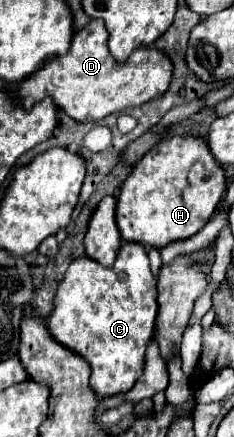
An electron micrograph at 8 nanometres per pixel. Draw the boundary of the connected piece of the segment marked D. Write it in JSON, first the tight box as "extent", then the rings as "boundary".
{"extent":[17,19,171,123],"boundary":[[[91,19],[71,39],[67,55],[49,61],[45,67],[31,73],[17,87],[17,97],[25,109],[31,109],[35,101],[43,101],[47,95],[53,103],[63,109],[71,119],[79,123],[101,121],[111,113],[119,113],[129,107],[139,107],[151,101],[155,95],[167,91],[171,81],[171,61],[157,49],[141,47],[129,55],[127,61],[119,63],[107,49],[107,29],[103,21]]]}

